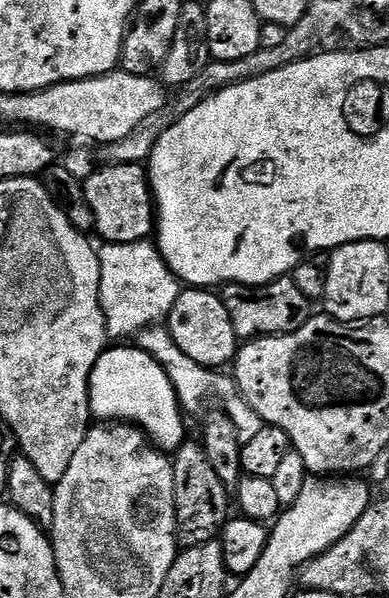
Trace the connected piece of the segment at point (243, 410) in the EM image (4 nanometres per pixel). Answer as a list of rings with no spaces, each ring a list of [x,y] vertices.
[[[166,327],[144,329],[137,337],[137,345],[167,372],[175,388],[175,393],[179,397],[180,406],[188,414],[199,412],[202,414],[204,412],[203,404],[206,401],[220,401],[223,404],[220,405],[222,412],[227,413],[229,419],[233,419],[233,427],[237,427],[240,442],[253,439],[256,437],[257,431],[261,431],[265,427],[262,419],[257,415],[257,411],[253,411],[253,407],[249,407],[249,403],[245,403],[245,399],[239,394],[239,386],[236,385],[234,376],[227,374],[226,377],[223,374],[226,372],[206,369],[204,365],[199,365],[193,359],[189,359],[189,355],[185,355],[175,346],[175,340],[171,338],[171,332]]]

